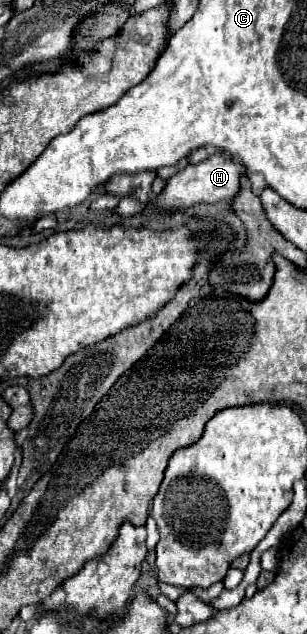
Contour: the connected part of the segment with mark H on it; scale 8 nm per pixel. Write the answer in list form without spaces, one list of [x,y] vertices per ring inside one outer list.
[[[215,150],[207,160],[199,162],[199,164],[187,164],[173,178],[169,178],[165,190],[159,194],[155,204],[159,204],[165,210],[177,210],[177,208],[187,208],[187,206],[199,204],[199,202],[213,204],[213,202],[219,202],[225,198],[233,198],[241,188],[241,174],[247,174],[243,164],[235,162],[229,154]]]

